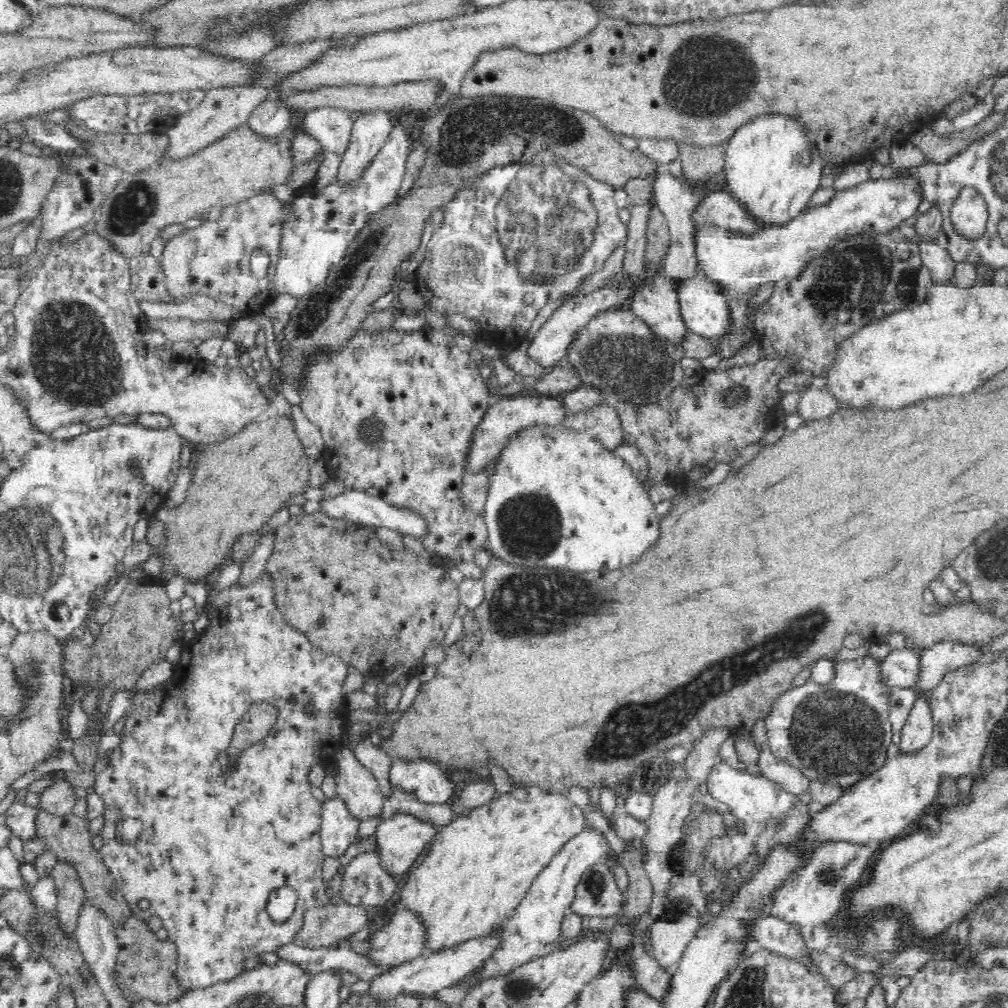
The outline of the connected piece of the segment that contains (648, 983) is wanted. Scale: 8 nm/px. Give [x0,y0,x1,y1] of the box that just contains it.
[630,951,674,1004]

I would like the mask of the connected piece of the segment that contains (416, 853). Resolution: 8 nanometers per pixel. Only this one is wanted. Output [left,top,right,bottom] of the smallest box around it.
[375,813,437,877]

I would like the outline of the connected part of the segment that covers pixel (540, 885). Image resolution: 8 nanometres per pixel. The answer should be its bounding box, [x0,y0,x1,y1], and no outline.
[473,823,610,982]

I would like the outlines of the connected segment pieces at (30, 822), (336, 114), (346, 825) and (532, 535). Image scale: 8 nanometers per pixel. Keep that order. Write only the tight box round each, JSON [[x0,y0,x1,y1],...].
[[4,802,39,842],[302,107,351,155],[320,796,360,857],[482,426,662,570]]

